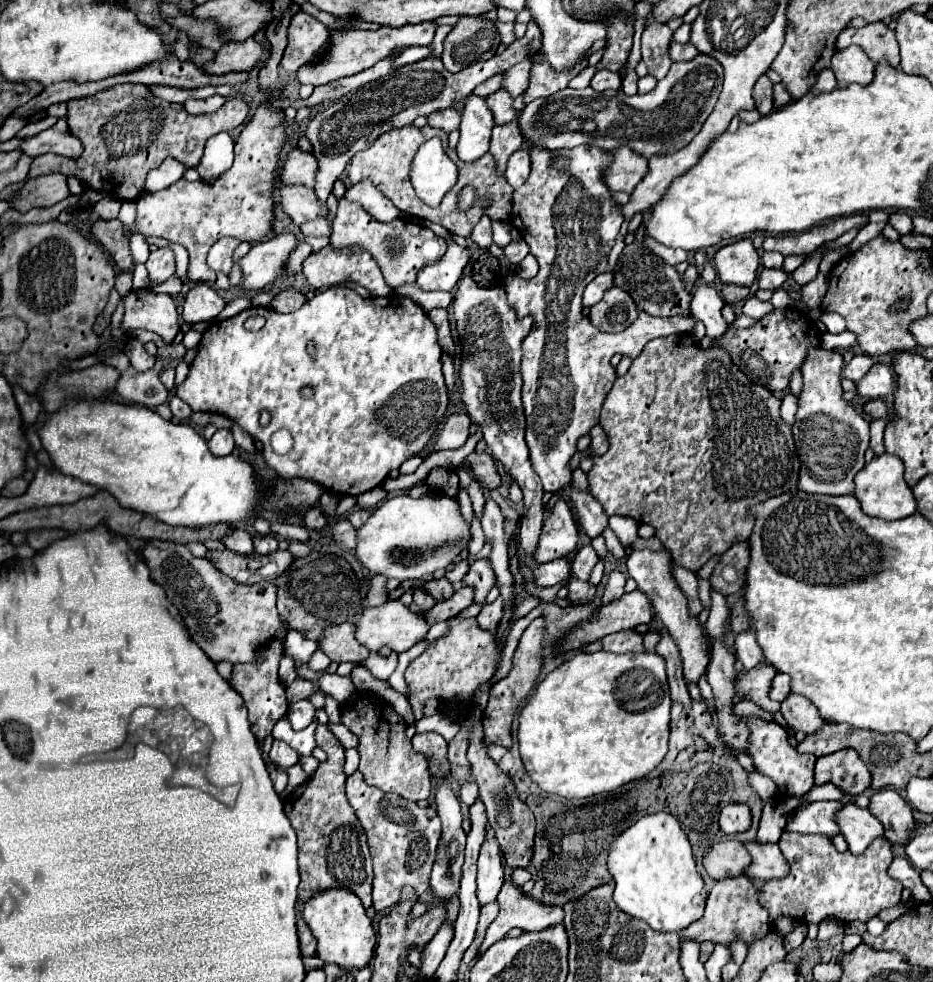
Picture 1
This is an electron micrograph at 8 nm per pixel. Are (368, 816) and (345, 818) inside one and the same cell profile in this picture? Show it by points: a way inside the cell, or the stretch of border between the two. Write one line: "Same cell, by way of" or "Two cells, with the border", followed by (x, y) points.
Two cells, with the border (346, 777), (347, 800), (355, 811), (363, 832), (367, 835), (367, 842), (371, 853), (372, 869), (374, 872), (372, 896)

